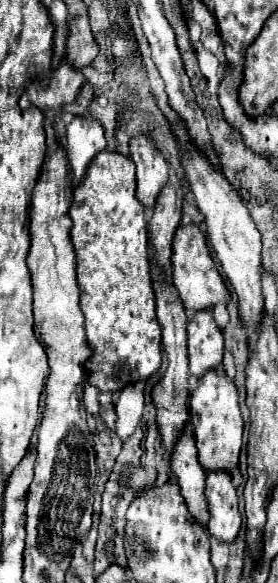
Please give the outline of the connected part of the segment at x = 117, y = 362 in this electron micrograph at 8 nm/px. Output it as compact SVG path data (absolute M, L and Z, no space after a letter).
M107 150L99 152L87 166L83 182L75 186L69 216L73 220L71 242L77 254L79 304L85 316L87 344L91 348L91 358L85 364L87 382L101 392L119 392L127 384L147 380L161 366L161 326L155 316L155 294L147 262L145 210L135 202L135 164L131 158Z

